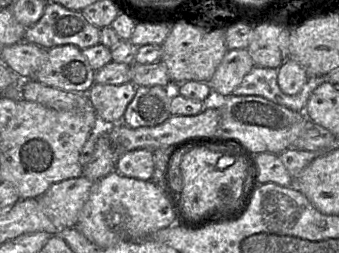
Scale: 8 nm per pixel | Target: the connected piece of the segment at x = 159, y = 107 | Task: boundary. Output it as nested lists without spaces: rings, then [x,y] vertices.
[[[137,86],[121,123],[131,128],[157,126],[170,116],[172,88],[161,86]]]

